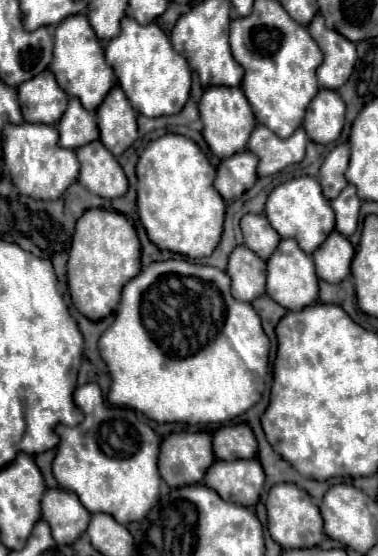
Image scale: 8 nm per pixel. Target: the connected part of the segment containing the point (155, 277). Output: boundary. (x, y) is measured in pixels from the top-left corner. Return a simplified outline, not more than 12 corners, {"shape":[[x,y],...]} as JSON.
{"shape":[[153,262],[99,338],[109,404],[221,424],[265,388],[227,274]]}

